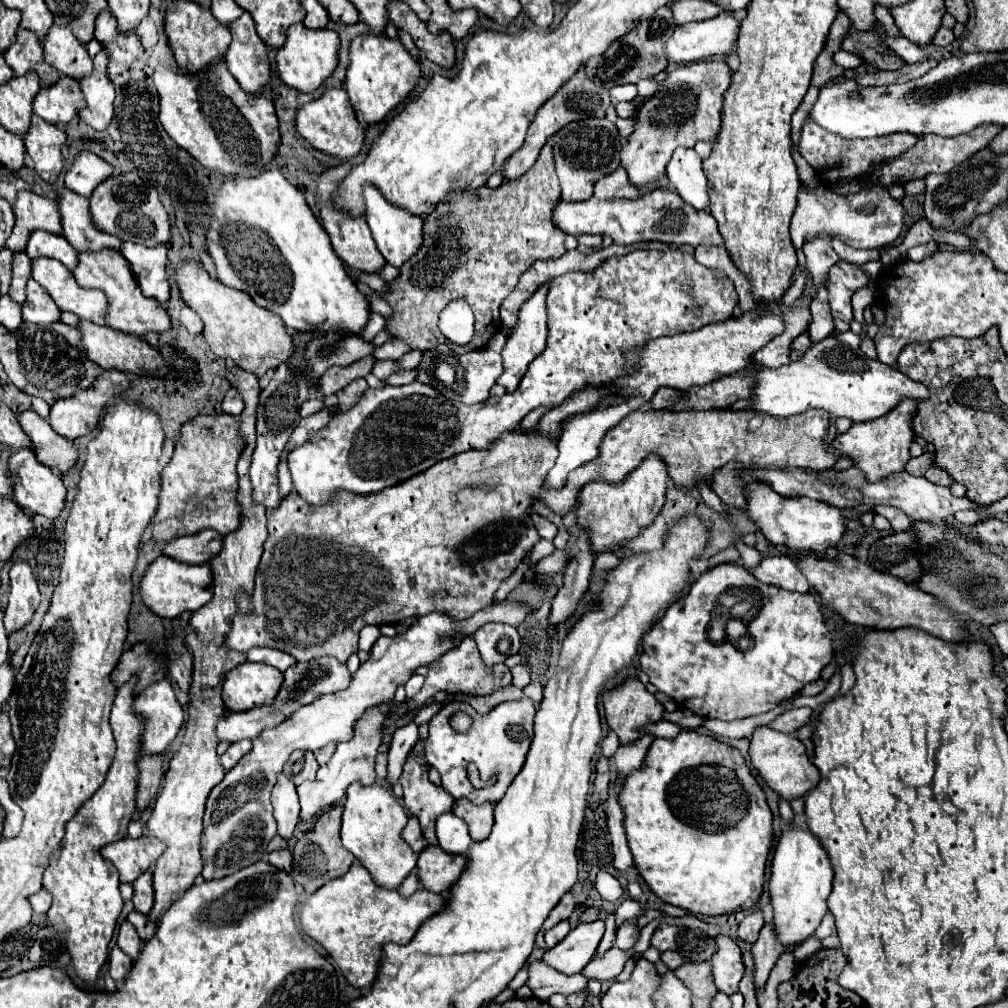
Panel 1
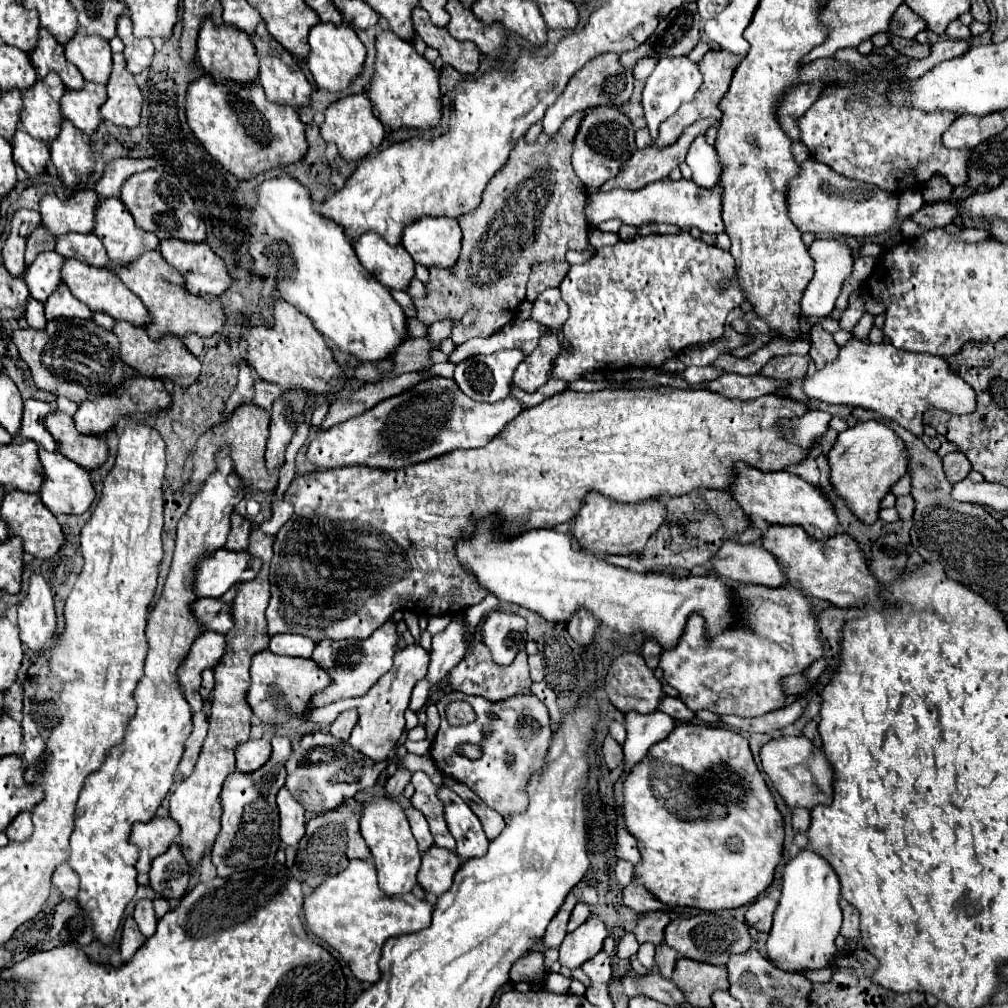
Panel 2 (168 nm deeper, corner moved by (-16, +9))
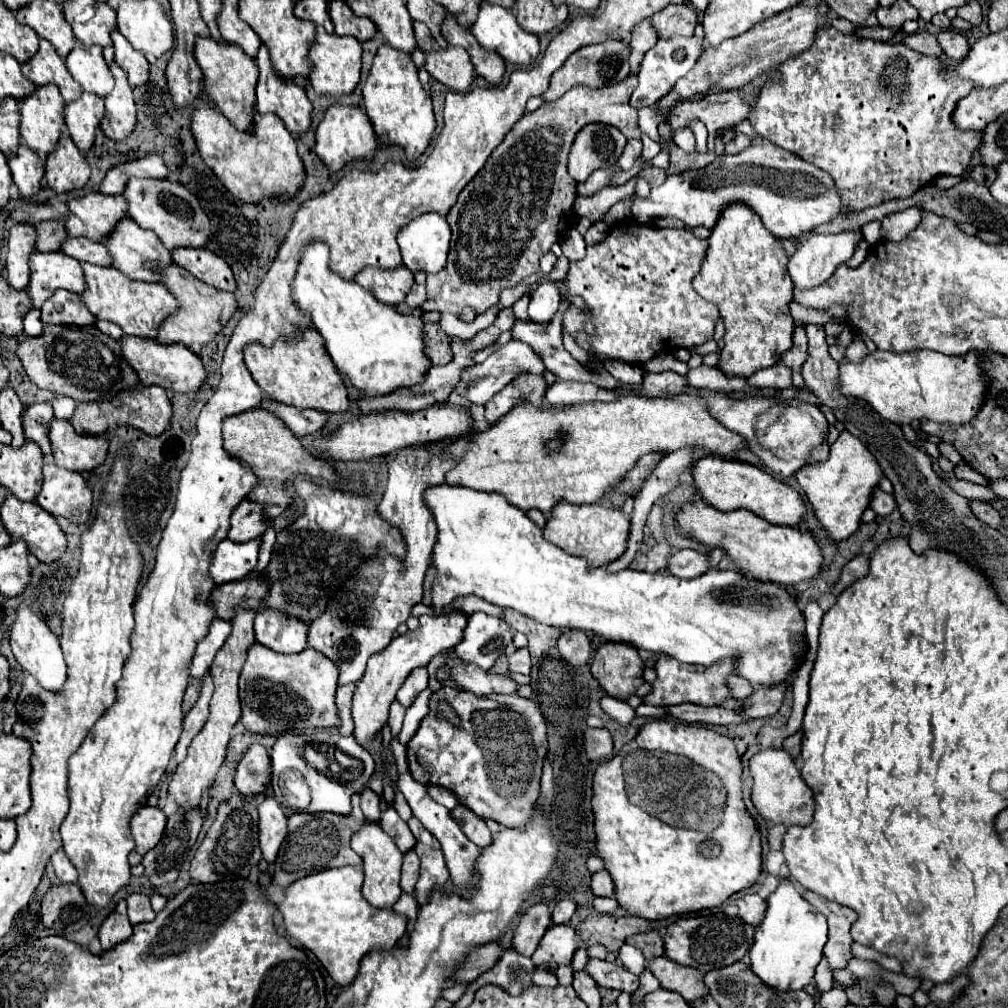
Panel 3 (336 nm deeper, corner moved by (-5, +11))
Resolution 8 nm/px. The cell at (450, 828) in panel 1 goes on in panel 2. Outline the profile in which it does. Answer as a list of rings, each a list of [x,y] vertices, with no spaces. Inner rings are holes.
[[[442,787],[440,799],[446,803],[446,823],[456,839],[456,853],[462,859],[482,857],[488,851],[488,837],[482,829],[480,819],[448,787]]]

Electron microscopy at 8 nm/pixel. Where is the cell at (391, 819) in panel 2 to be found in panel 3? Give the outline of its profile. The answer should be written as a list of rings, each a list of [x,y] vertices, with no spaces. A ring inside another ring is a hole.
[[[365,823],[353,837],[351,837],[351,849],[363,859],[363,871],[365,871],[365,881],[361,887],[363,897],[373,903],[377,909],[391,909],[393,903],[401,895],[399,887],[399,875],[401,875],[401,863],[403,863],[403,853],[393,847],[393,839],[381,831],[379,823]]]

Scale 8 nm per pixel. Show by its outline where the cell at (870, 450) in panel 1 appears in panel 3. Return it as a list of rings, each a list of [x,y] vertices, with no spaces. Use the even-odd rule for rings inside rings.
[[[843,431],[831,445],[831,455],[827,461],[807,465],[797,471],[795,477],[799,487],[807,495],[825,535],[839,543],[857,531],[861,515],[869,507],[871,491],[881,479],[881,469],[877,467],[877,461],[869,453],[869,449],[849,431]]]

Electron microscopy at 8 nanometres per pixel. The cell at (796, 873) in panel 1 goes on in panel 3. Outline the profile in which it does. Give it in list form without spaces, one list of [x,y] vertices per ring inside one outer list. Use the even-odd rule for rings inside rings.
[[[781,879],[775,893],[767,899],[769,909],[755,933],[751,947],[751,971],[775,991],[797,991],[813,983],[815,967],[823,957],[823,945],[827,943],[827,919],[795,889],[793,879]]]

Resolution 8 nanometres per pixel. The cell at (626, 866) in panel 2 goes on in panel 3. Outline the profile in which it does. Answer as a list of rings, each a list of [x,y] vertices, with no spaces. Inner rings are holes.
[[[599,871],[591,877],[591,891],[599,897],[611,897],[613,895],[613,881],[609,879],[607,871]]]

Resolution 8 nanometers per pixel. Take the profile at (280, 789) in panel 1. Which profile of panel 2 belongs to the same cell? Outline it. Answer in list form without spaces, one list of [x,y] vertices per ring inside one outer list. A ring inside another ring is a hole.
[[[284,787],[278,793],[280,809],[280,837],[286,845],[298,845],[306,831],[306,809],[296,801],[296,797]]]

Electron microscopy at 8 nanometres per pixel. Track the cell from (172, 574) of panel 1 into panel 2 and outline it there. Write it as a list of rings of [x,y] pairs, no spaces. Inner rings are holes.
[[[218,549],[208,557],[202,557],[196,565],[194,575],[194,595],[202,597],[222,597],[234,583],[252,579],[260,571],[260,561],[248,557],[246,551],[226,551]]]

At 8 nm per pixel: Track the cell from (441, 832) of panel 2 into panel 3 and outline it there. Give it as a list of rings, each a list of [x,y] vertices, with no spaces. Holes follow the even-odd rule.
[[[413,817],[409,819],[409,829],[417,839],[415,853],[421,859],[421,877],[415,885],[413,895],[419,905],[425,905],[425,903],[429,903],[429,895],[437,887],[441,887],[449,881],[449,873],[447,873],[447,867],[443,861],[443,851],[441,851],[441,845],[437,843],[437,839],[429,831],[425,831],[425,827],[421,827],[417,823],[417,819],[413,819]]]

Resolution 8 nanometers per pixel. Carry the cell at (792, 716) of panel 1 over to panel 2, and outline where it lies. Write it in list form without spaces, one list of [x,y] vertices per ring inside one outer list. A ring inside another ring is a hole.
[[[802,697],[798,701],[794,701],[792,705],[786,705],[784,709],[776,709],[772,713],[766,713],[764,717],[750,717],[750,719],[742,719],[736,715],[728,715],[722,717],[722,723],[726,723],[728,727],[740,729],[740,731],[750,731],[750,733],[774,733],[774,731],[782,731],[784,727],[792,725],[808,707],[808,699]]]

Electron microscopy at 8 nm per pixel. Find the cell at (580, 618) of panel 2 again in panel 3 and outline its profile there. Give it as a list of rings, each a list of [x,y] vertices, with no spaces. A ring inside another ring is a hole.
[[[565,629],[557,643],[559,655],[573,667],[583,667],[591,657],[591,641],[585,631]]]

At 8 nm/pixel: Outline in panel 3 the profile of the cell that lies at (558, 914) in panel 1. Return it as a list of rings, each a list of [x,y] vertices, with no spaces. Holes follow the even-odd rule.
[[[545,903],[531,905],[521,915],[519,925],[515,927],[515,933],[513,933],[513,939],[511,939],[511,949],[515,949],[523,957],[531,957],[549,925],[551,925],[549,907]]]

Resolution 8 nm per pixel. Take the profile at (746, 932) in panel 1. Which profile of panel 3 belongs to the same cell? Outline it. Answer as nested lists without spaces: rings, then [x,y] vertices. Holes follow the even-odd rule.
[[[743,895],[743,897],[737,899],[737,907],[739,907],[739,917],[745,923],[757,927],[765,917],[767,901],[761,899],[759,895]]]

